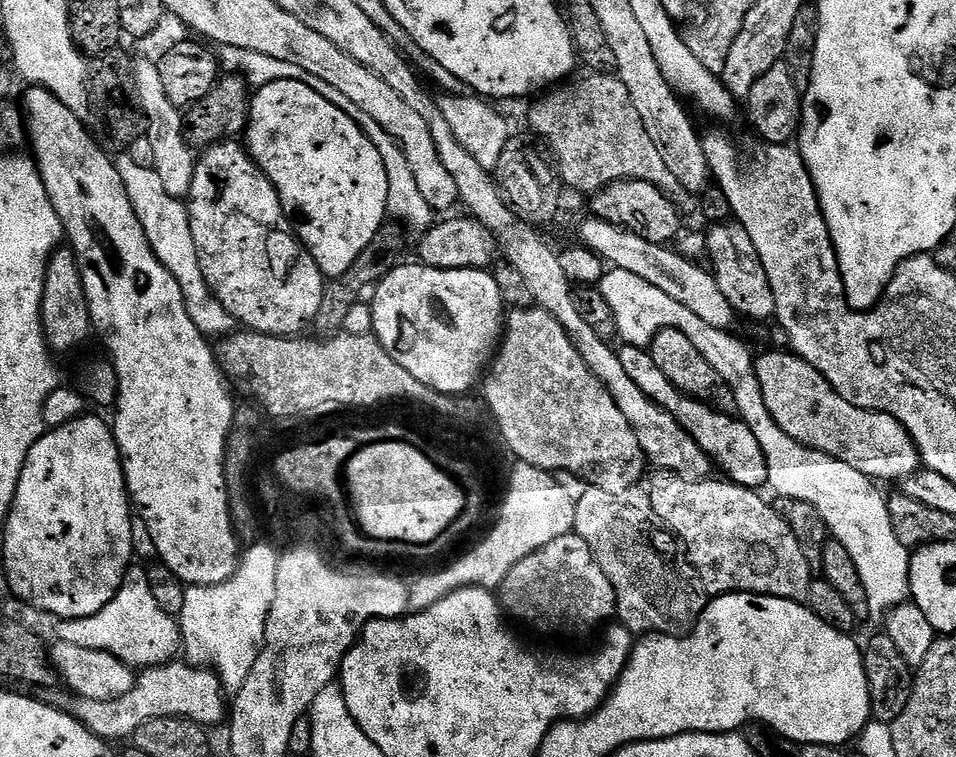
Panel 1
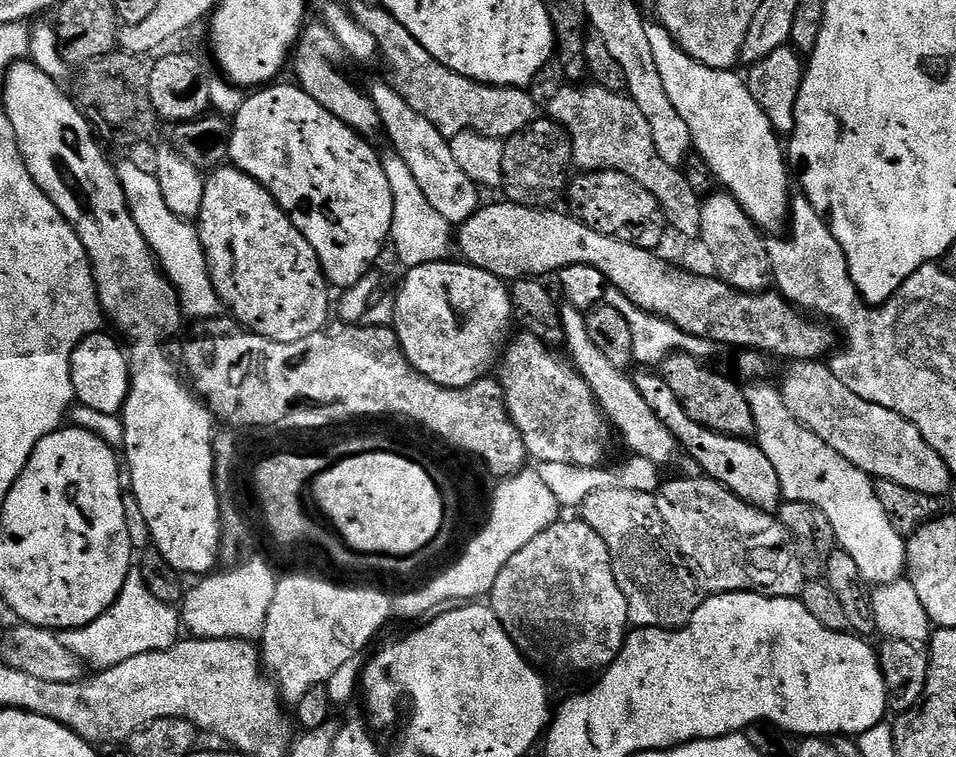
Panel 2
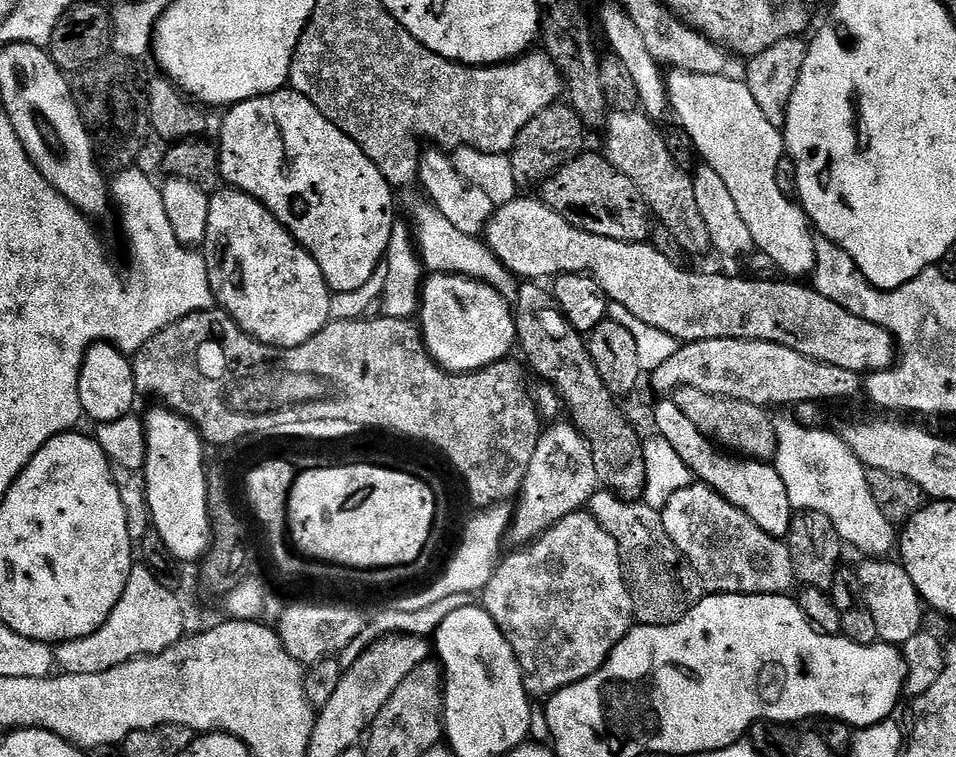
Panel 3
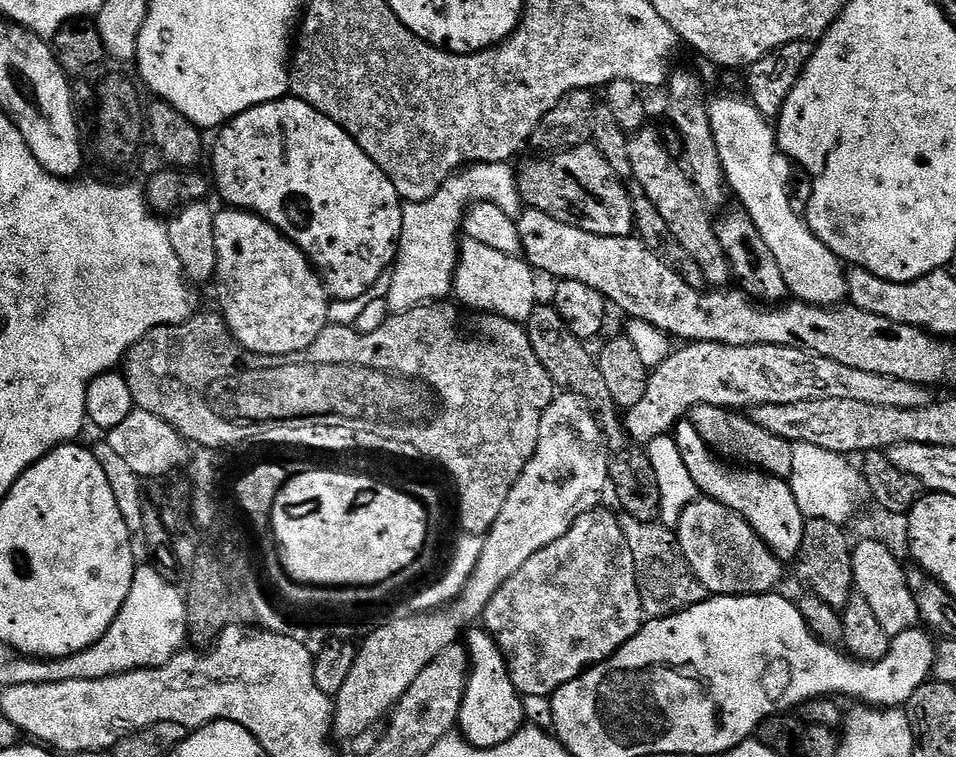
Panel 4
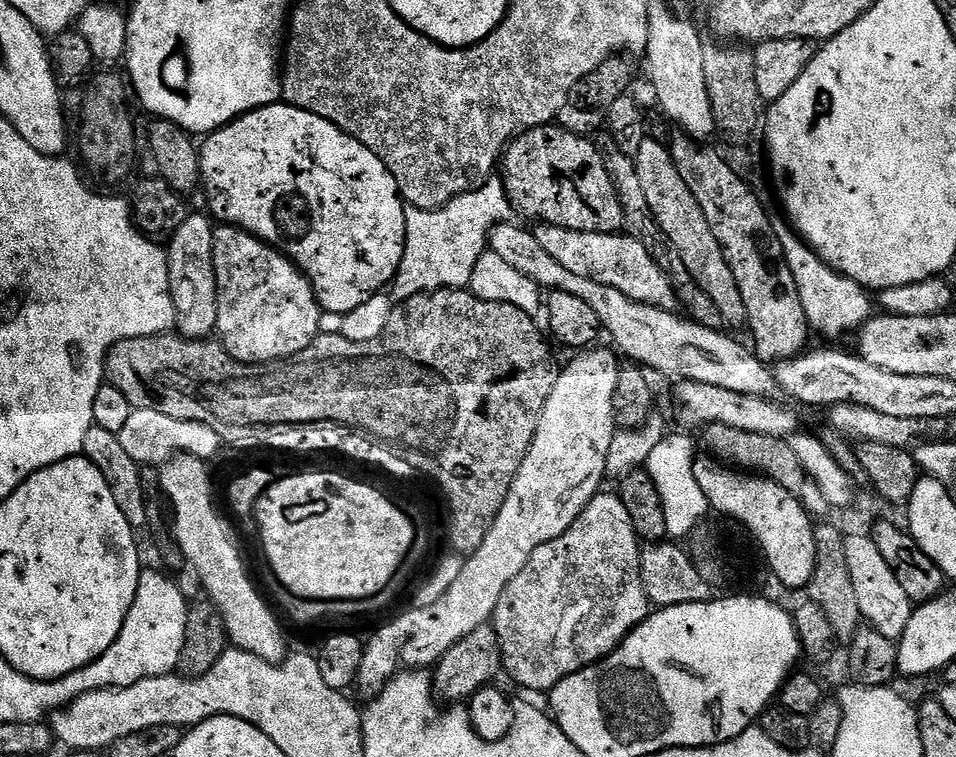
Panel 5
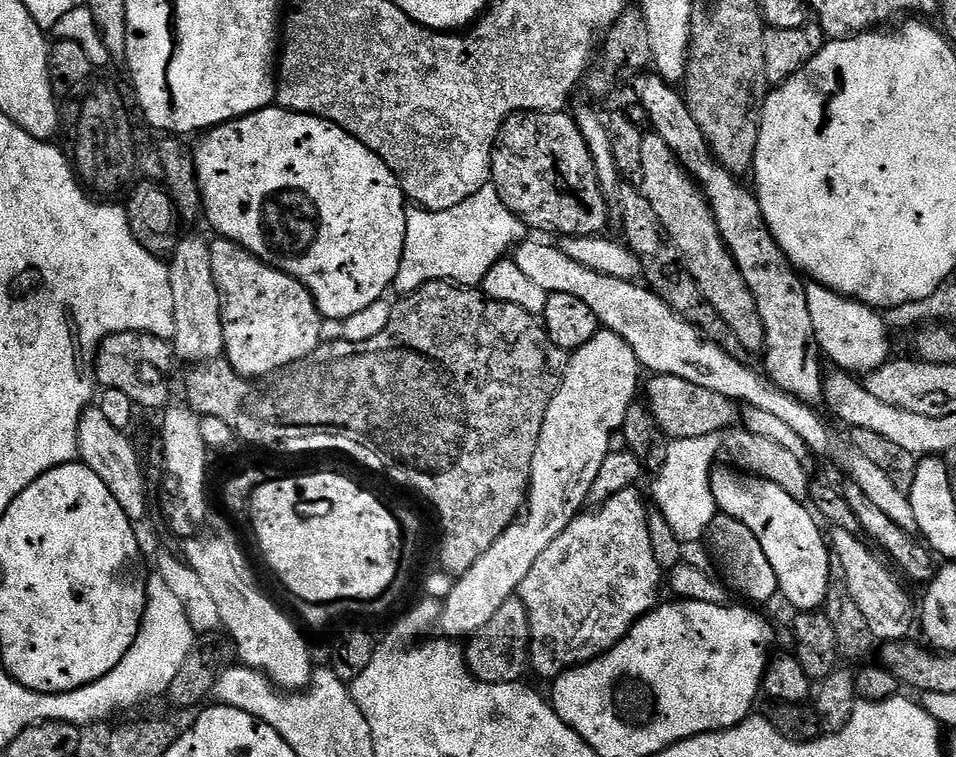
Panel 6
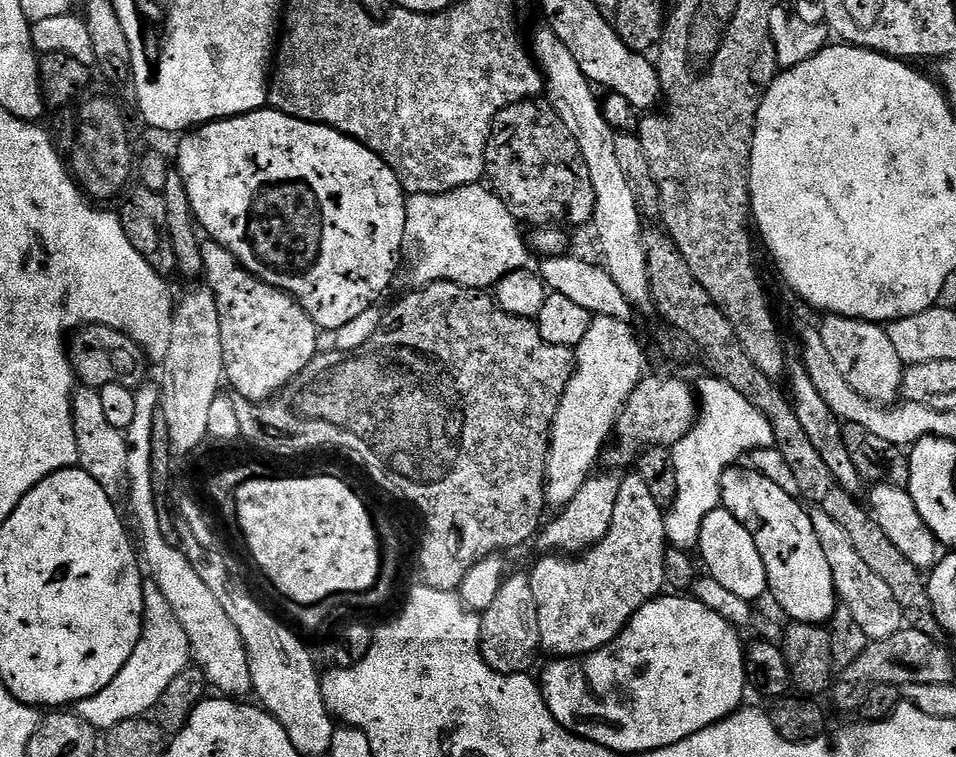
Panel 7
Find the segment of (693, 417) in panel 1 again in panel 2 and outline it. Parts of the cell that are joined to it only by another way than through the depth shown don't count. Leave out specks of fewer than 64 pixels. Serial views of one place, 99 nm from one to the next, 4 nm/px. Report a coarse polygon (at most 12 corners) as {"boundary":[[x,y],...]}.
{"boundary":[[663,376],[638,394],[709,480],[763,512],[781,507],[774,465],[751,439],[698,426]]}

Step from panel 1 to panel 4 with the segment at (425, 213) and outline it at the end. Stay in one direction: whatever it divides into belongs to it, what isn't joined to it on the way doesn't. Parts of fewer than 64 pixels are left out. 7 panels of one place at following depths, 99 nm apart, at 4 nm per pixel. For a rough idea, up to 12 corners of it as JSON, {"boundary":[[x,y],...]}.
{"boundary":[[482,242],[458,248],[452,291],[477,313],[527,325],[532,265]]}

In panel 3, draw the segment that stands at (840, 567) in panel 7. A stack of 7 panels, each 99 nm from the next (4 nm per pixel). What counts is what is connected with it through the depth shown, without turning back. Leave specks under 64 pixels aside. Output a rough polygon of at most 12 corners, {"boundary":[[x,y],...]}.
{"boundary":[[868,558],[862,594],[880,640],[902,646],[926,605],[903,564]]}

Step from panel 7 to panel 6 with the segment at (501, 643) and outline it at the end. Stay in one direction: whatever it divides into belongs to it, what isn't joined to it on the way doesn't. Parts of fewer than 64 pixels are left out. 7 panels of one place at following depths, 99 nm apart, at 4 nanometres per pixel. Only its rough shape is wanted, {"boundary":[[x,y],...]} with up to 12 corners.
{"boundary":[[502,602],[466,644],[482,684],[515,684],[529,671],[524,603]]}

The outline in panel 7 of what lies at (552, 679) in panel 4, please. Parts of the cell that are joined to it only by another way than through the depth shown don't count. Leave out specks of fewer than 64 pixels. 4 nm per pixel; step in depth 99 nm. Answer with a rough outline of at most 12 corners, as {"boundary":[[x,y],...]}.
{"boundary":[[635,474],[582,558],[530,571],[540,647],[579,658],[665,591],[665,509]]}

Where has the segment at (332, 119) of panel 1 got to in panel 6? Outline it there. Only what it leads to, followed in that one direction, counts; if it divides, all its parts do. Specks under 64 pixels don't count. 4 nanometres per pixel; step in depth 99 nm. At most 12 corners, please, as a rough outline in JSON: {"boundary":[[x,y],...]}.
{"boundary":[[269,106],[195,145],[217,237],[323,319],[385,299],[406,197],[329,120]]}

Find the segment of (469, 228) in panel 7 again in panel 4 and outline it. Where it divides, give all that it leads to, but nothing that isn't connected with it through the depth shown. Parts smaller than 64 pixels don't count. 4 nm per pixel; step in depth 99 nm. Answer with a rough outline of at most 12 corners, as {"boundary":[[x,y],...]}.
{"boundary":[[511,163],[473,164],[402,214],[388,311],[453,295],[473,204],[522,211]]}

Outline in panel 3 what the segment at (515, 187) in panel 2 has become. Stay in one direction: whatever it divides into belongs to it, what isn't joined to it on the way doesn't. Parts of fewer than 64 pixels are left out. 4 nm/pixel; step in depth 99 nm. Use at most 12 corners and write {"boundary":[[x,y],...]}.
{"boundary":[[546,106],[514,142],[517,185],[536,184],[585,151],[582,117]]}

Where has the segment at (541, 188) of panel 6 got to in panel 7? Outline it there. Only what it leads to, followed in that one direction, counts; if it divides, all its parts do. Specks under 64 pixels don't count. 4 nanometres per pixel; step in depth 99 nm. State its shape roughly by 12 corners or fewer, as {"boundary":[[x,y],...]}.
{"boundary":[[540,98],[502,109],[486,176],[521,222],[592,224],[578,142]]}

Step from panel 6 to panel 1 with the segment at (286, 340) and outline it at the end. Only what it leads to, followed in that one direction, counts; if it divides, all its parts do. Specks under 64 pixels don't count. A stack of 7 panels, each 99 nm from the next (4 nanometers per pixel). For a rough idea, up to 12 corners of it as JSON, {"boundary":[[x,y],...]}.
{"boundary":[[243,143],[197,159],[202,274],[237,325],[295,337],[326,278]]}

